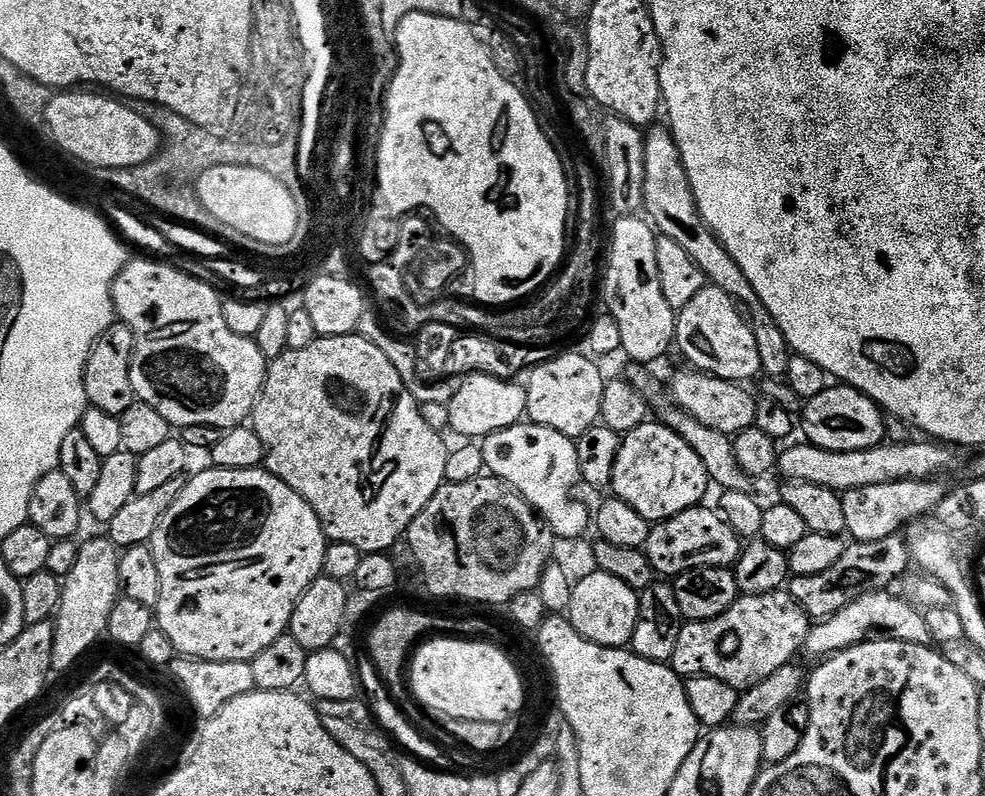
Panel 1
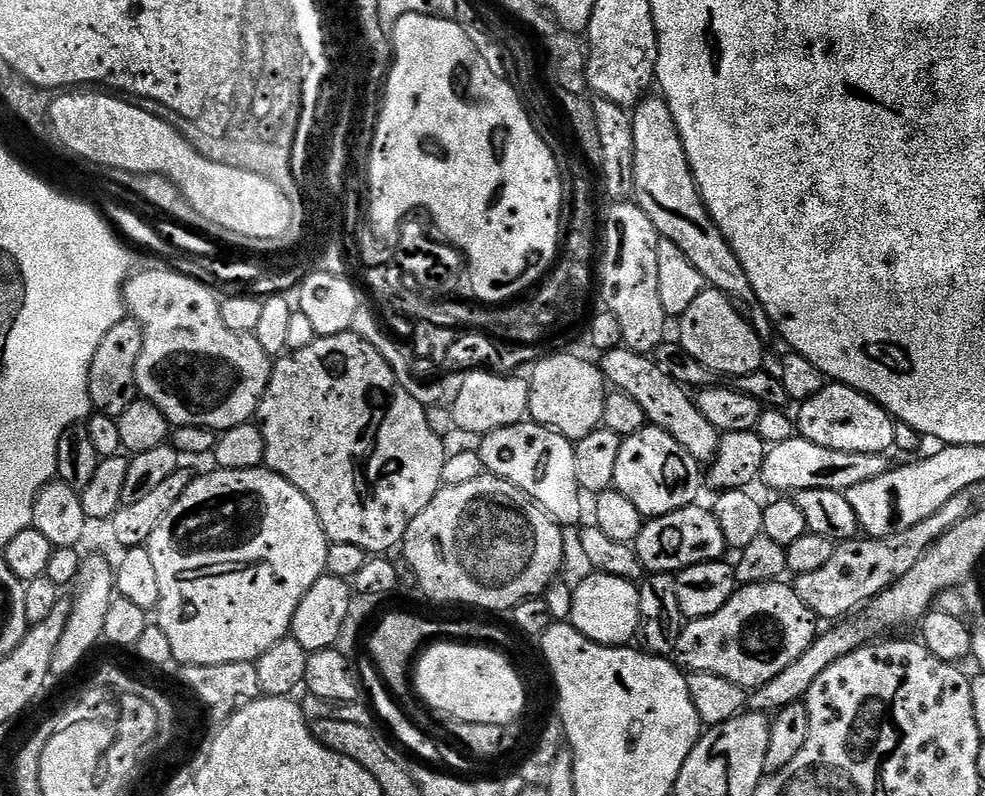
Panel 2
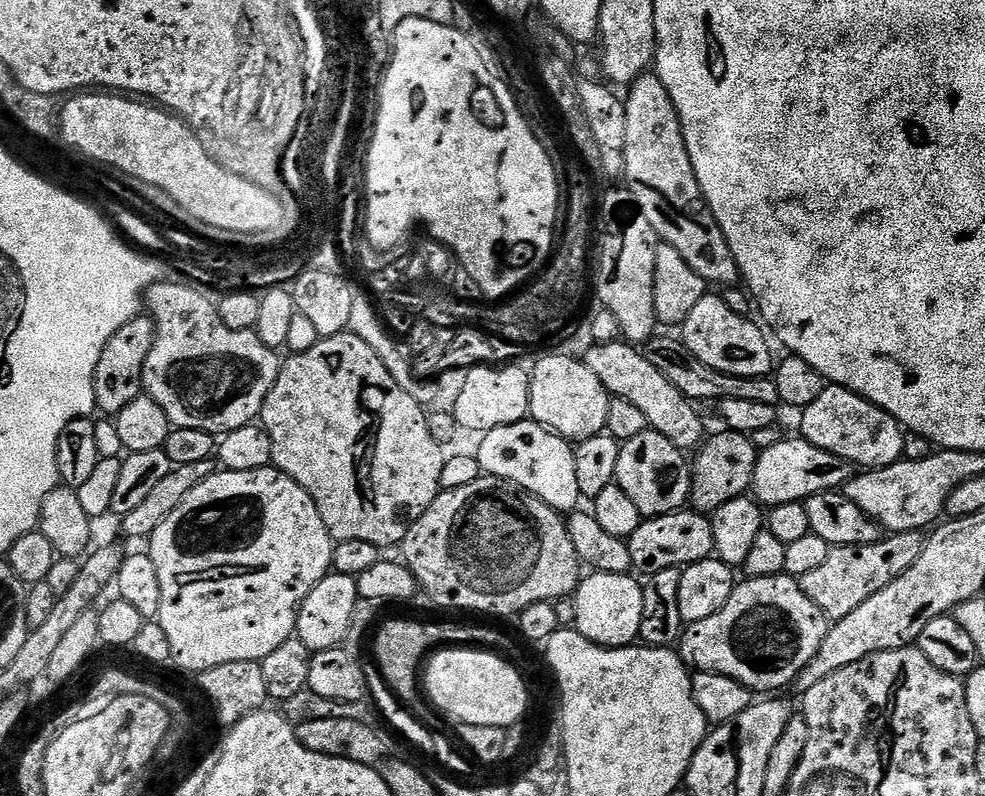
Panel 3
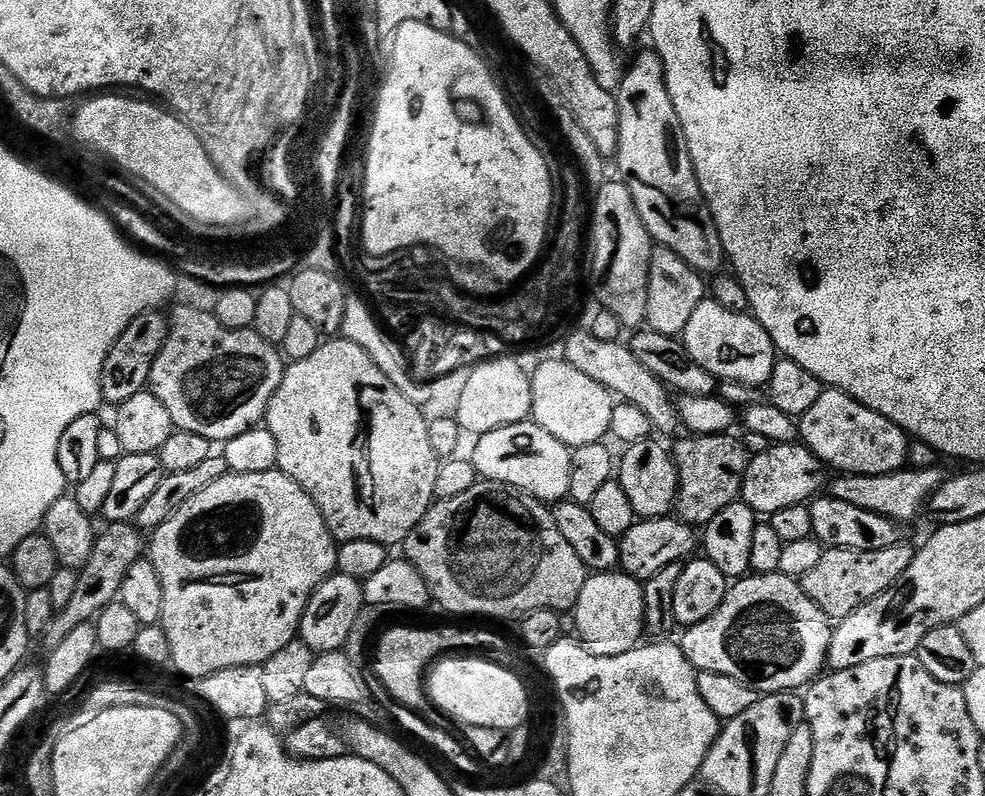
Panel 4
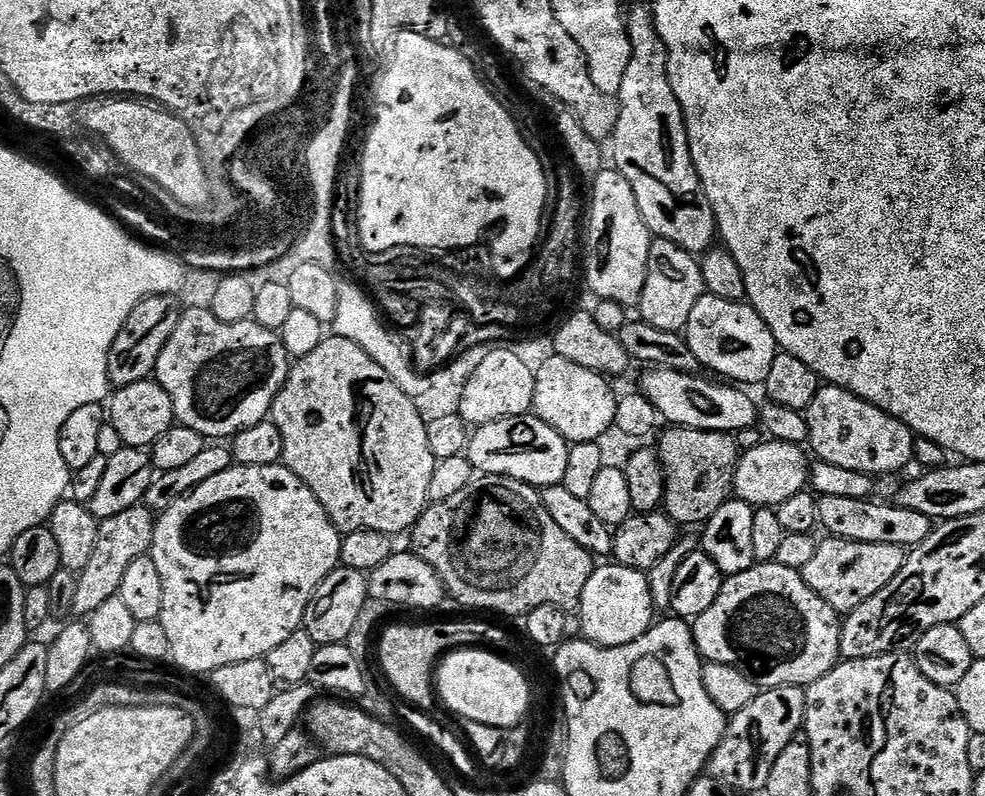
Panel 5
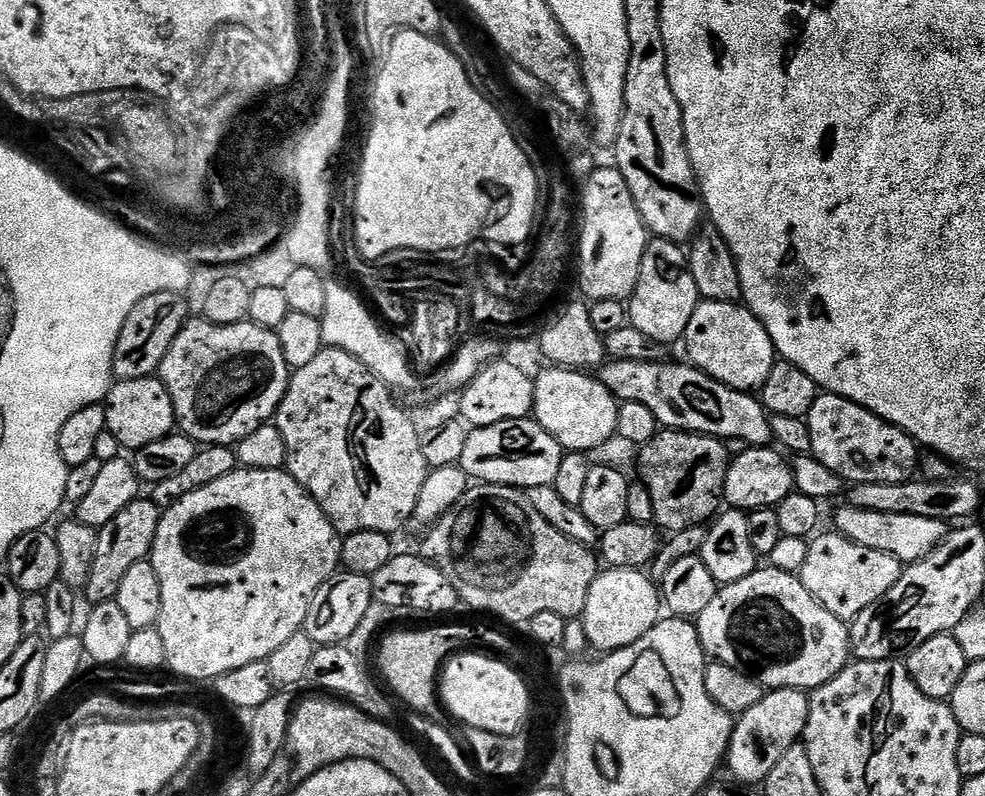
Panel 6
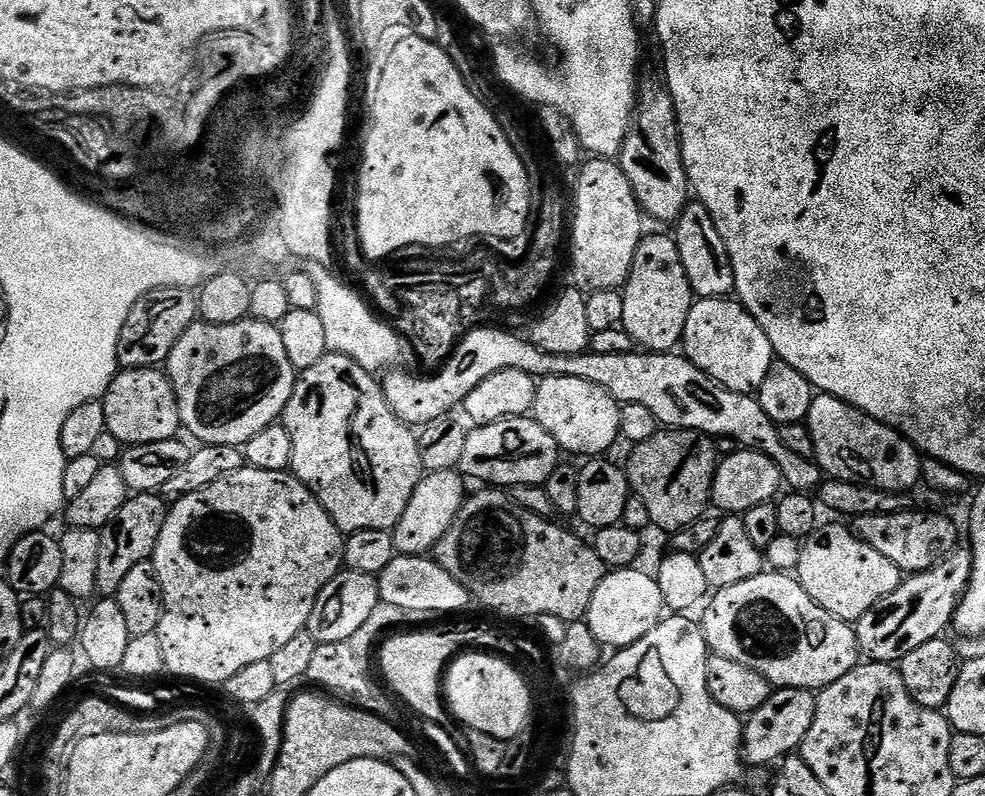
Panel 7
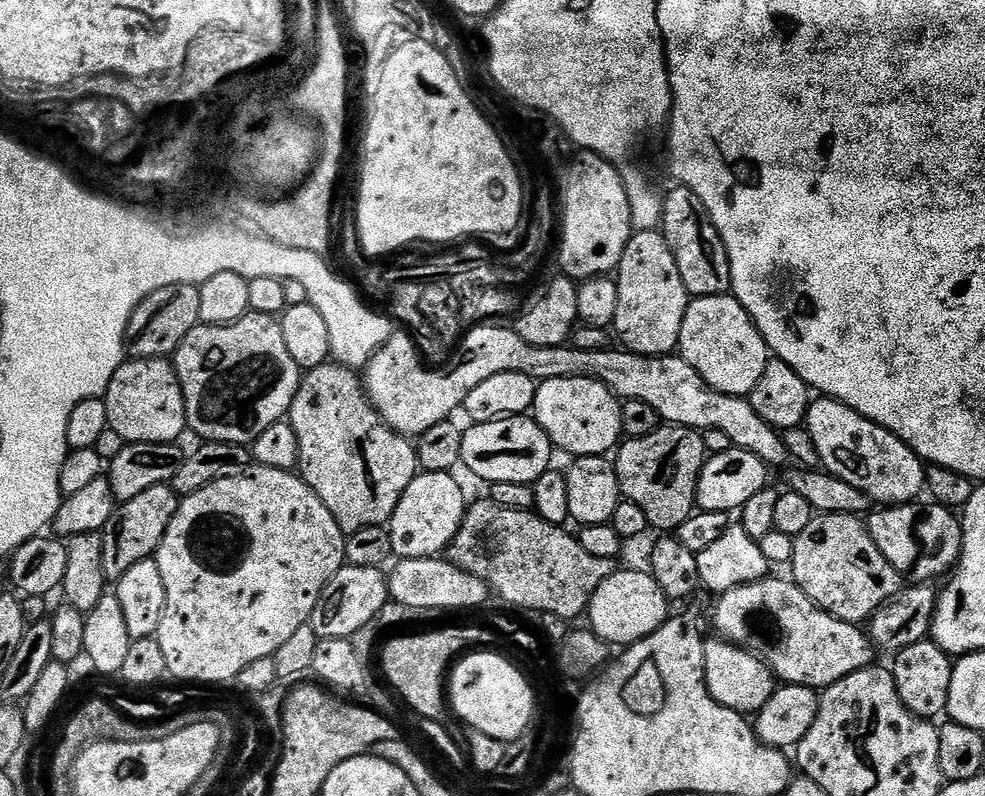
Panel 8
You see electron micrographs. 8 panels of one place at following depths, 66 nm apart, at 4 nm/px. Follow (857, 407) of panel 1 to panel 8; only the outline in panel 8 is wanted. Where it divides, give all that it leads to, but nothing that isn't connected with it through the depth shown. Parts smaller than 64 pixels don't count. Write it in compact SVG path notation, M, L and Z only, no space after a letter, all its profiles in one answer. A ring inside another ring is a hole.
M816 398L809 403L806 427L810 438L814 438L814 446L820 455L823 471L842 478L842 482L850 482L854 490L860 490L877 505L895 506L898 504L910 504L917 499L916 496L925 491L926 465L919 456L906 446L906 442L899 440L894 433L870 422L862 414L855 412L850 406L839 404L836 400Z

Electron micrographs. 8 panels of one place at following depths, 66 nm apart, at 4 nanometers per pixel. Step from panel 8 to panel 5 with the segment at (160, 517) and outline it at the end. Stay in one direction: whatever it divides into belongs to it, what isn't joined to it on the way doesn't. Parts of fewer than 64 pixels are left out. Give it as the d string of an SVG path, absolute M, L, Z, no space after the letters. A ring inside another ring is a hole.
M143 506L124 510L122 514L114 514L114 518L106 518L100 521L98 542L94 542L94 555L90 557L90 563L86 565L86 570L78 573L76 578L78 590L74 590L74 606L72 607L72 612L75 615L80 615L77 617L90 617L94 614L94 610L98 610L98 606L103 606L105 602L110 602L110 598L119 596L122 578L126 575L126 570L129 568L130 562L134 562L134 558L147 556L152 551L152 539L154 538L156 521L157 517L154 513Z

